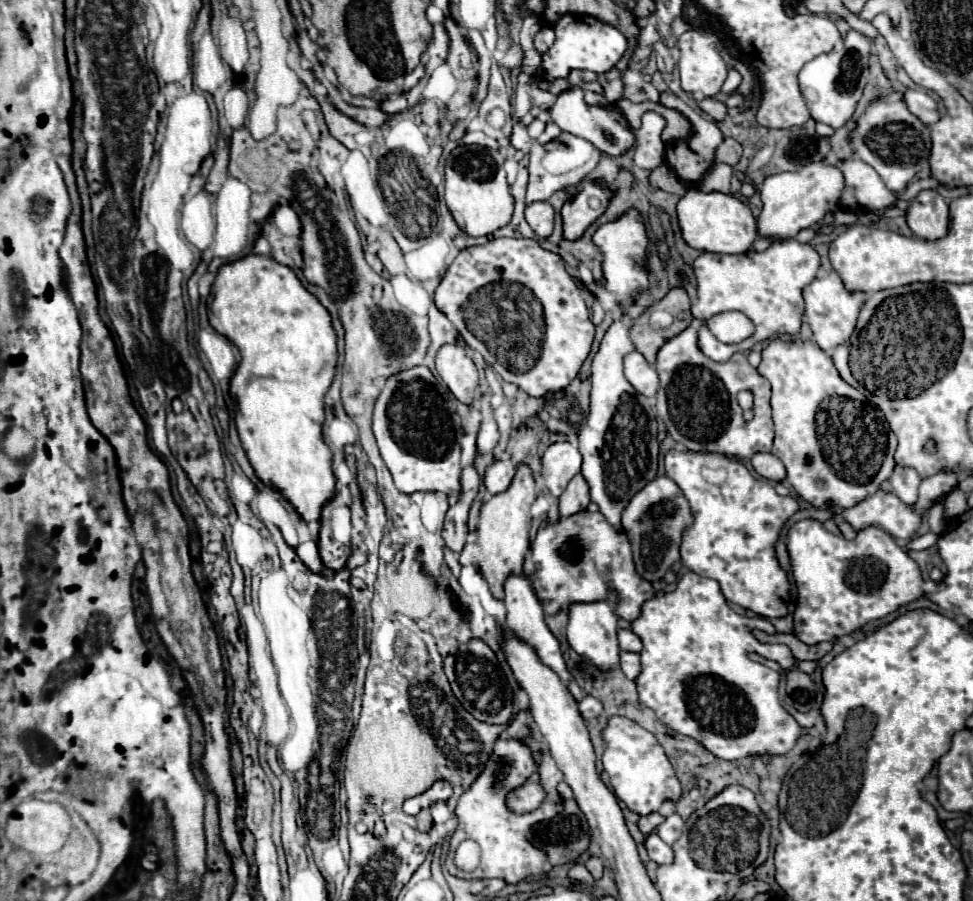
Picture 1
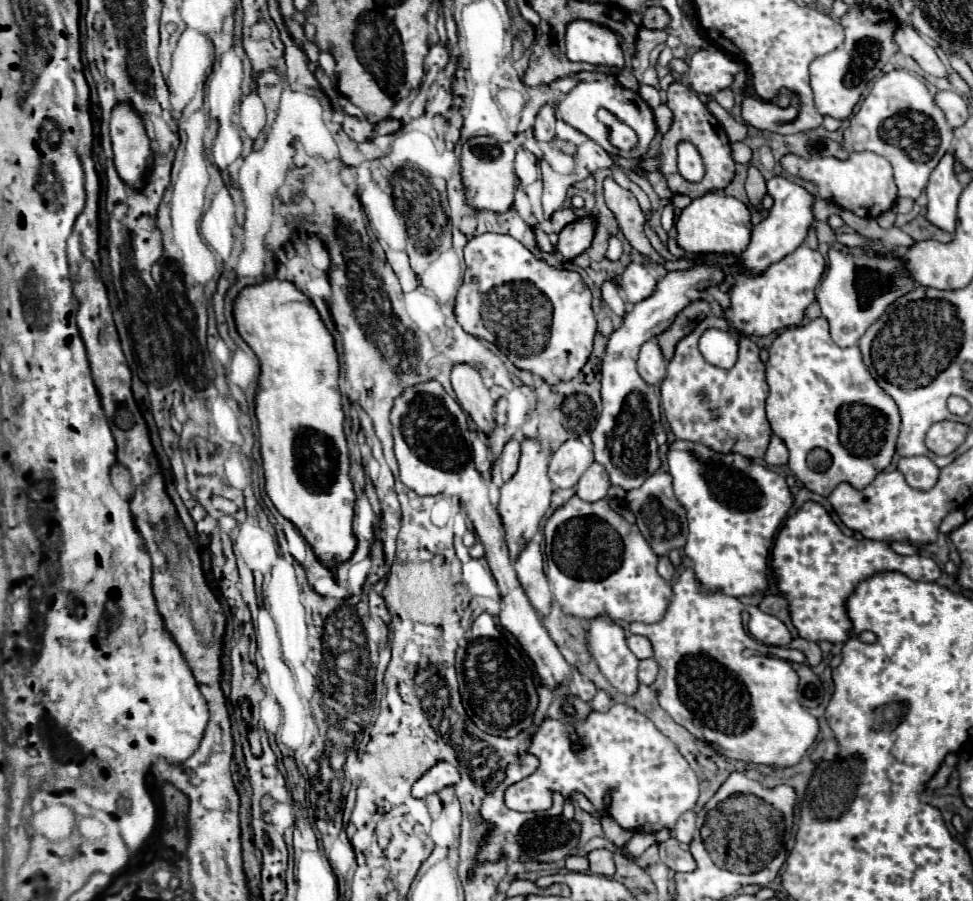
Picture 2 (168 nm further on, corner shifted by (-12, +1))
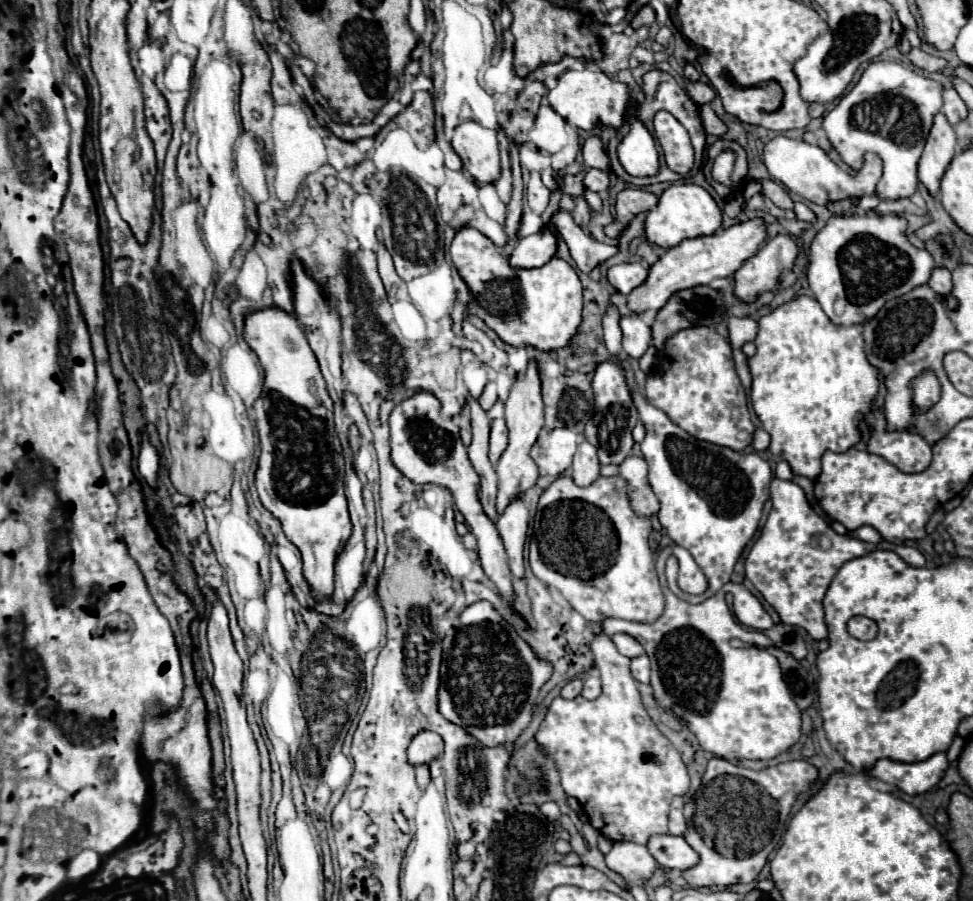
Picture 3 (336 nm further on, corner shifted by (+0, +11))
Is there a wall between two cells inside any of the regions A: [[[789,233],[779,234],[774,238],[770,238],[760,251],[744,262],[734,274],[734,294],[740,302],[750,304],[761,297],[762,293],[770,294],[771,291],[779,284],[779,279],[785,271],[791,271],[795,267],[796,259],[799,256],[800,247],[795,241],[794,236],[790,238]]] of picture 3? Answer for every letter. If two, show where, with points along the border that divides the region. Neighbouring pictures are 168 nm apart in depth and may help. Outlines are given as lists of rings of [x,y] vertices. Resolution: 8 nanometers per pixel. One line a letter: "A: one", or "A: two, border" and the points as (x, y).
A: one

